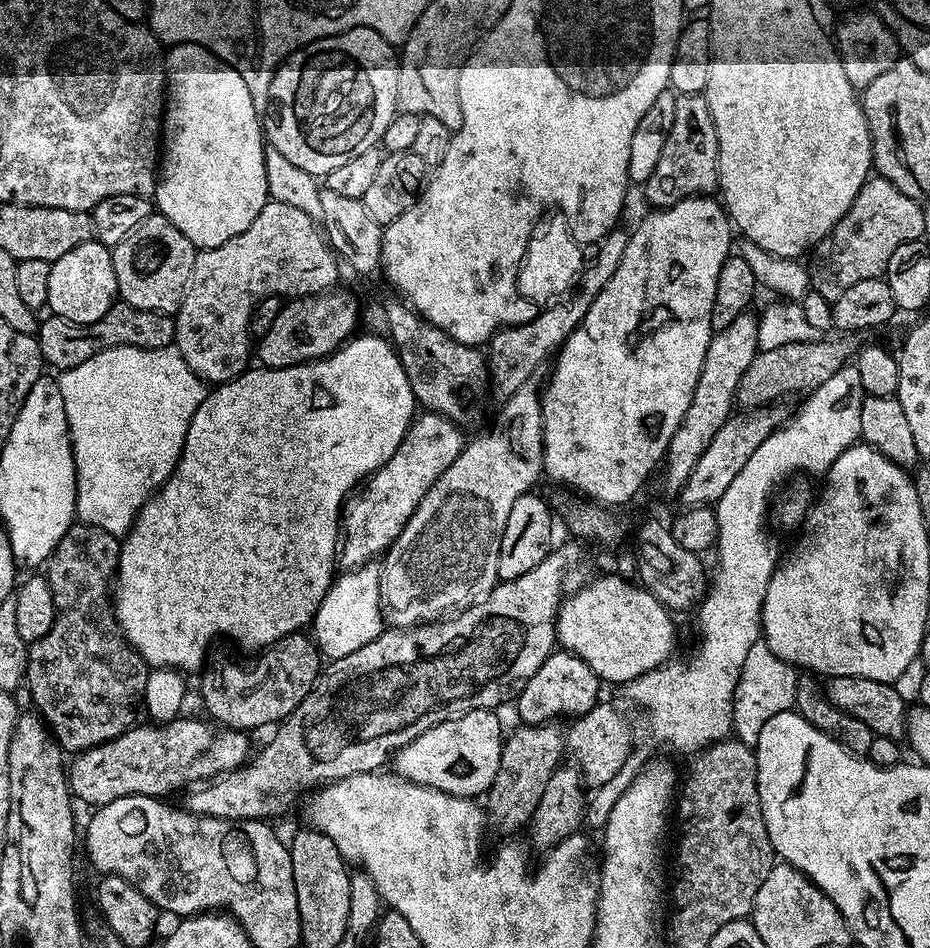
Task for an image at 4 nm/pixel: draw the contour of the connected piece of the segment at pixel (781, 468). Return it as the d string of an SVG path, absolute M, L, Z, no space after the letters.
M854 366L842 367L836 374L831 375L822 386L817 389L809 391L806 398L808 401L801 406L797 412L785 423L783 426L776 429L770 434L770 438L766 438L766 442L762 442L762 446L758 446L758 450L754 450L754 454L750 454L750 459L746 461L746 466L742 466L742 470L738 470L738 475L735 476L734 482L730 482L730 486L726 490L726 494L722 494L722 498L716 501L714 511L716 513L716 521L718 522L718 538L716 539L716 547L714 549L714 556L717 556L720 561L716 564L716 585L711 585L710 591L705 595L704 599L698 605L698 613L700 612L700 653L697 654L693 660L686 662L670 662L666 665L661 665L652 671L647 671L646 674L639 675L638 678L632 679L630 683L623 687L622 692L625 692L627 698L644 708L648 712L648 722L652 725L652 730L660 740L661 744L680 750L682 752L690 750L689 752L703 751L711 744L715 744L720 740L727 739L733 731L733 698L738 684L739 675L742 674L742 668L745 663L746 654L750 651L750 646L762 639L762 629L760 626L760 619L762 618L762 602L766 602L766 586L770 586L770 578L774 574L774 570L778 566L778 555L772 549L772 540L764 533L764 520L766 524L766 517L770 512L770 501L773 499L774 493L787 481L789 478L795 477L796 472L801 468L804 472L820 472L819 474L827 473L828 467L838 458L838 454L842 454L846 449L851 448L853 444L861 439L860 427L862 426L862 402L864 401L866 393L862 390L862 381L858 378L858 370Z

